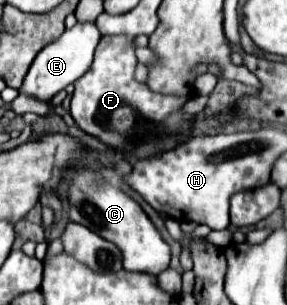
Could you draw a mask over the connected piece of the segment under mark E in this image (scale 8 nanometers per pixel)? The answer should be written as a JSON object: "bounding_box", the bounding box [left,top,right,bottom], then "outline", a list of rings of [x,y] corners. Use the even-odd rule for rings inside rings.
{"bounding_box":[18,23,100,101],"outline":[[[78,23],[74,25],[70,31],[64,31],[60,39],[56,39],[54,43],[46,45],[34,59],[30,71],[26,73],[22,87],[18,89],[18,93],[30,95],[38,101],[50,101],[58,91],[62,91],[64,87],[68,87],[70,83],[74,83],[78,77],[82,77],[94,57],[94,49],[100,41],[100,31],[96,29],[94,23]]]}

